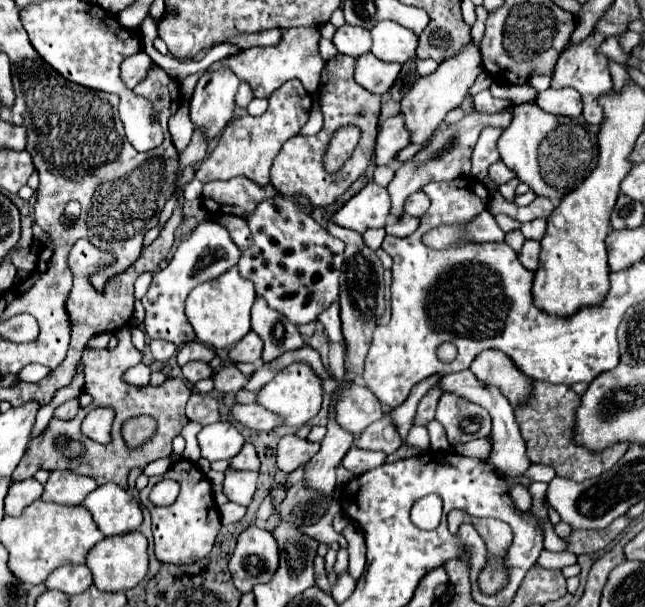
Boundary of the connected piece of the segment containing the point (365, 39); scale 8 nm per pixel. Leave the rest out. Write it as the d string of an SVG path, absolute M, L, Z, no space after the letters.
M343 24L341 28L337 28L333 36L333 44L341 54L357 58L371 50L371 34L367 28Z

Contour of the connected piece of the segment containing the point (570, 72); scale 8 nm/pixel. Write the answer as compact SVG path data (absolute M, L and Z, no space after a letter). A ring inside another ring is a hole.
M591 34L581 44L565 50L561 54L561 58L557 60L557 66L555 66L555 72L553 72L553 86L555 88L565 88L565 86L575 88L581 94L581 100L583 100L583 118L589 124L597 124L597 126L603 124L603 120L605 120L605 112L603 112L599 100L601 100L601 96L609 94L609 90L613 88L607 58L601 56L601 54L595 54L595 48L599 46L599 42L603 42L603 36Z

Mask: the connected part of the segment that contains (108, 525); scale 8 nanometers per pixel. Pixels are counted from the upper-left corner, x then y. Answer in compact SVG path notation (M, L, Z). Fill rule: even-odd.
M113 482L105 486L97 486L85 498L83 506L91 512L97 528L105 536L133 532L143 522L139 502L127 490L119 488Z

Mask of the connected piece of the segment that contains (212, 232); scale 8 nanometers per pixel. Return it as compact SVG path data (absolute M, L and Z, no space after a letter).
M203 220L193 234L183 240L169 262L165 270L159 270L153 274L151 286L147 294L141 298L145 309L145 318L143 321L146 334L151 338L163 338L173 344L187 344L195 340L195 332L185 316L185 298L187 294L197 286L207 280L213 280L227 272L231 266L237 264L241 258L241 250L235 246L235 242L229 236L229 230L217 222Z

